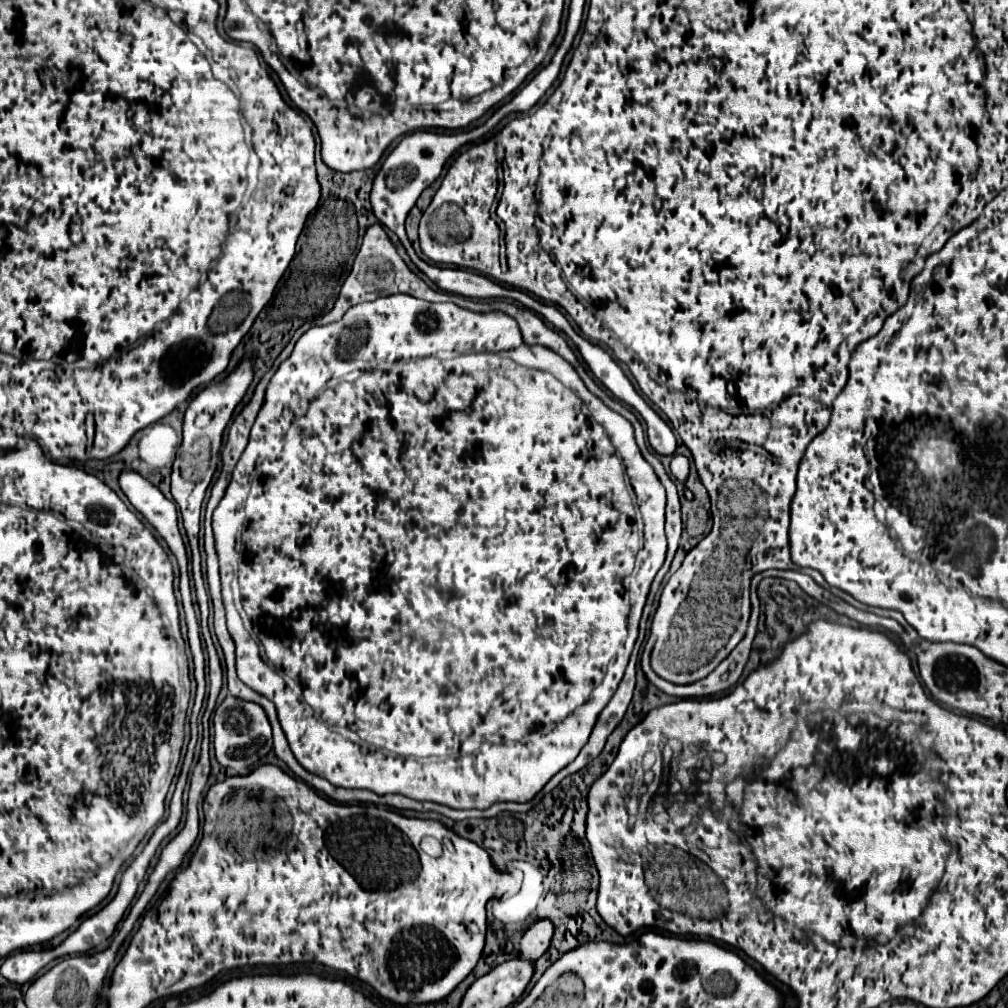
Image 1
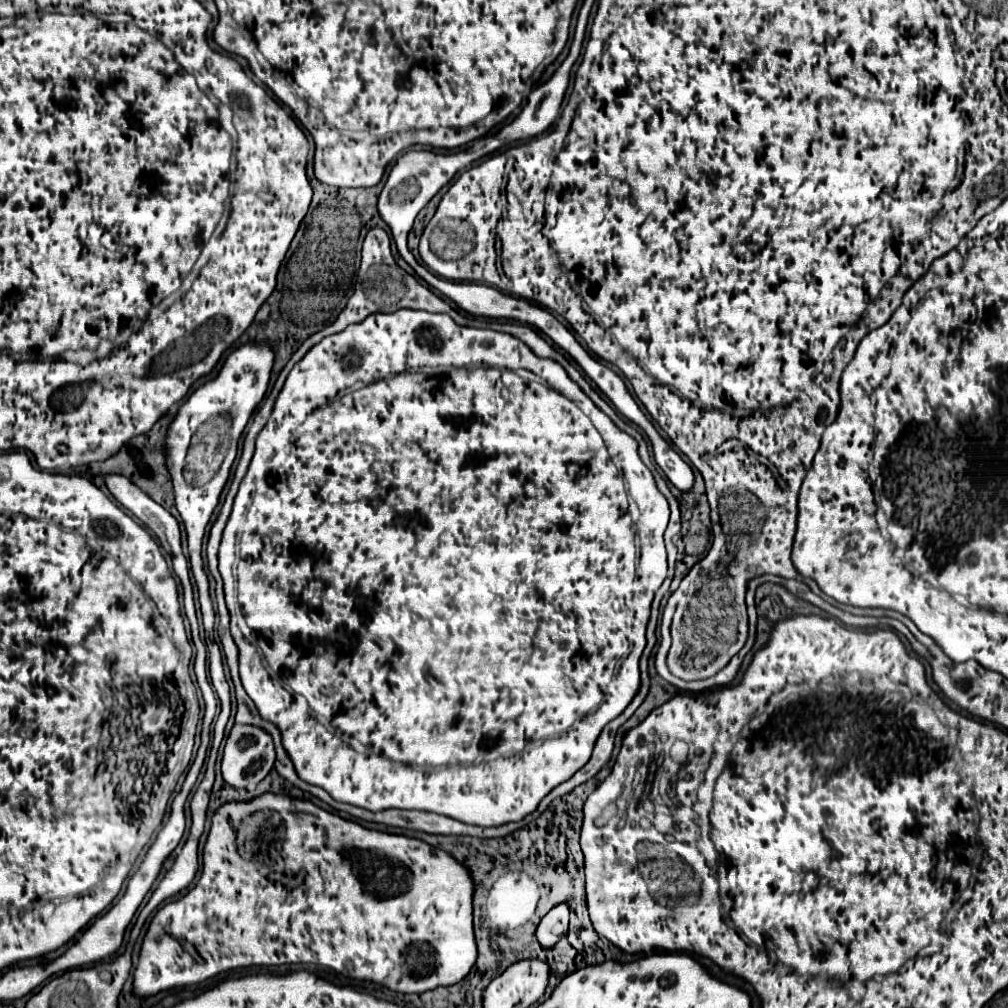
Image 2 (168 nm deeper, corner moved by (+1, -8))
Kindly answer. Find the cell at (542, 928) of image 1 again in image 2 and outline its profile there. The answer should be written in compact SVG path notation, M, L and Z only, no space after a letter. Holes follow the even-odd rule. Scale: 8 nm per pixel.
M569 903L555 905L537 927L537 941L543 947L553 947L569 929Z

